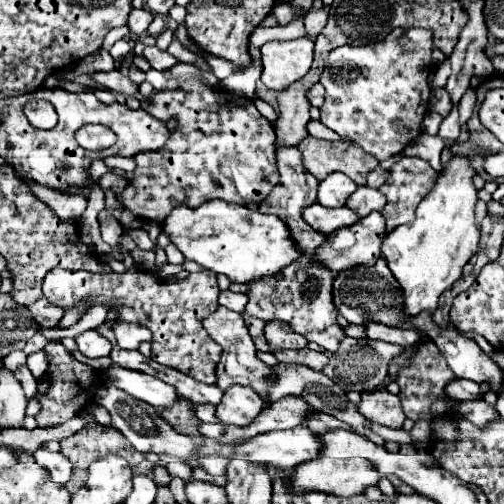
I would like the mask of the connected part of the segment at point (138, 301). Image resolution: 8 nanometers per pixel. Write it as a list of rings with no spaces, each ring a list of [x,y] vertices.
[[[139,267],[127,269],[127,273],[117,275],[109,273],[105,277],[97,277],[87,271],[67,271],[67,269],[53,269],[45,277],[43,293],[55,305],[63,309],[71,307],[81,299],[89,299],[93,305],[113,299],[113,307],[121,309],[119,321],[137,323],[147,327],[153,333],[151,341],[151,359],[173,367],[201,383],[215,383],[215,367],[223,353],[221,345],[217,345],[203,329],[201,319],[211,315],[213,309],[217,311],[217,275],[209,269],[189,273],[187,279],[175,283],[163,283],[157,277],[143,273]]]

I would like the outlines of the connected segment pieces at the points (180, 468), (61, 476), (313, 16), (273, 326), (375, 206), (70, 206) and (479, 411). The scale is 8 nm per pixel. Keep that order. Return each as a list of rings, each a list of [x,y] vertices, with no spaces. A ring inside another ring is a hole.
[[[169,461],[169,463],[165,465],[165,469],[169,471],[169,475],[171,475],[171,477],[187,479],[187,477],[191,477],[191,475],[193,475],[193,471],[191,471],[183,461]]]
[[[39,449],[33,453],[33,457],[37,459],[39,465],[45,465],[45,469],[49,469],[49,475],[53,477],[53,481],[65,485],[71,477],[71,461],[63,455],[63,453],[51,453],[47,449]]]
[[[319,9],[319,11],[309,11],[305,15],[305,29],[307,29],[307,35],[309,37],[317,37],[321,33],[321,29],[325,27],[327,23],[327,11],[325,9]]]
[[[271,319],[265,325],[265,339],[273,351],[283,351],[283,349],[305,349],[307,341],[299,333],[295,333],[287,323],[279,319]]]
[[[359,187],[345,205],[359,217],[367,217],[371,211],[381,211],[385,207],[385,197],[377,189]]]
[[[23,179],[22,182],[27,184],[32,193],[41,197],[47,205],[51,205],[63,221],[73,221],[73,219],[81,217],[87,207],[87,199],[83,199],[81,195],[61,195],[57,191],[51,191],[49,188],[31,183],[27,179]]]
[[[465,401],[465,403],[459,403],[455,411],[459,413],[461,419],[467,419],[477,427],[487,425],[489,421],[495,421],[499,417],[495,407],[487,405],[485,401]]]

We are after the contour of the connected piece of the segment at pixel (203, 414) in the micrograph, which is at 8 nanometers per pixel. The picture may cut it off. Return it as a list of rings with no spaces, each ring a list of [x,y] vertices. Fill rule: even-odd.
[[[195,405],[195,415],[205,423],[217,423],[217,415],[215,415],[213,405]]]

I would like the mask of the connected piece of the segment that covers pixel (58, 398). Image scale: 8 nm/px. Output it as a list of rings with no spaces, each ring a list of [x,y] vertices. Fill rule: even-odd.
[[[47,343],[45,345],[45,353],[47,353],[47,357],[49,357],[49,375],[51,375],[51,387],[49,387],[49,393],[45,395],[45,397],[41,397],[41,413],[37,415],[37,423],[39,423],[39,427],[57,427],[57,425],[61,425],[61,423],[65,423],[67,419],[71,419],[71,417],[75,417],[79,411],[83,411],[85,407],[87,407],[87,403],[91,401],[91,399],[87,399],[87,401],[79,401],[79,391],[83,391],[83,387],[79,387],[79,383],[73,379],[73,357],[71,357],[71,353],[61,345],[61,343]]]

